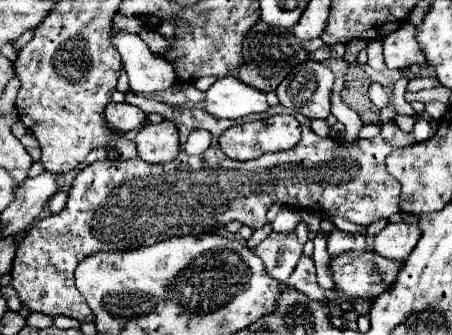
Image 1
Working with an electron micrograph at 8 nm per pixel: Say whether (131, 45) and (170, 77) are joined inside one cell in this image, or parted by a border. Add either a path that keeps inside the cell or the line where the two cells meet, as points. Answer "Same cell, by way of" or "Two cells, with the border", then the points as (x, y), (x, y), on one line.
Same cell, by way of (150, 63)

